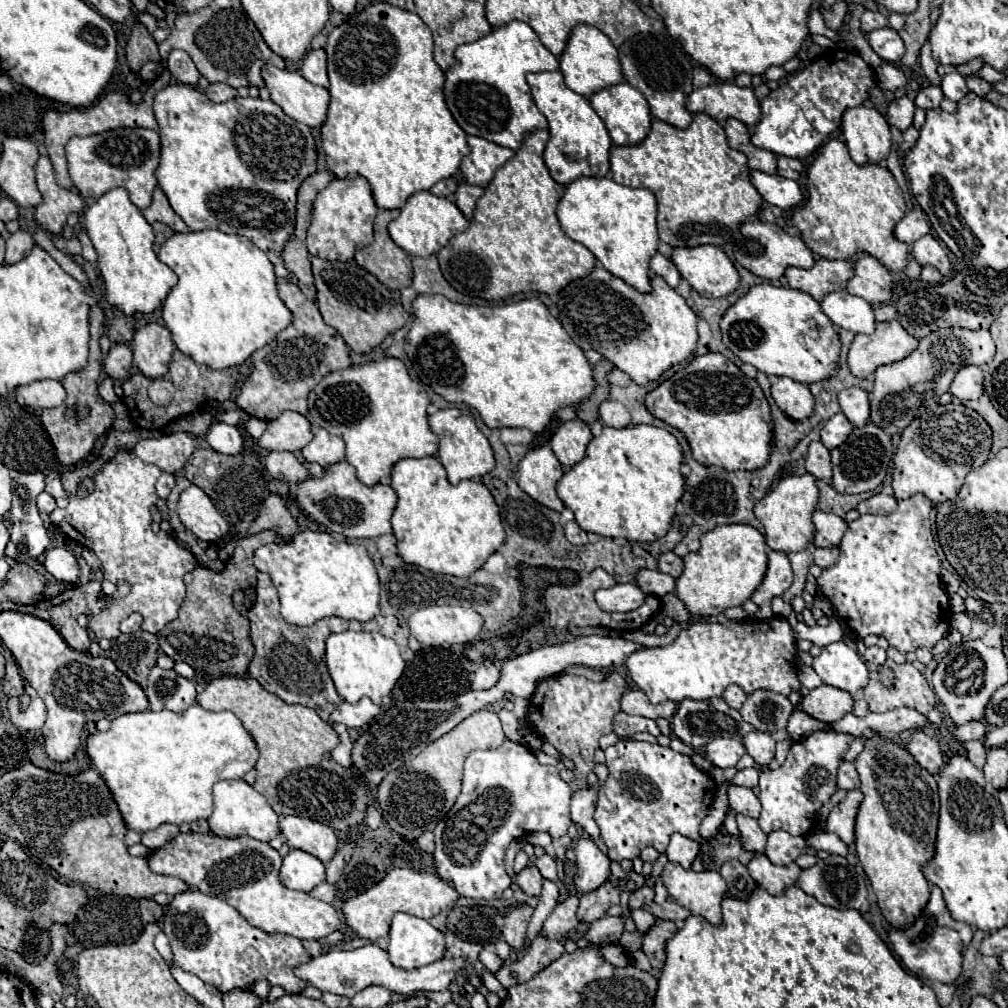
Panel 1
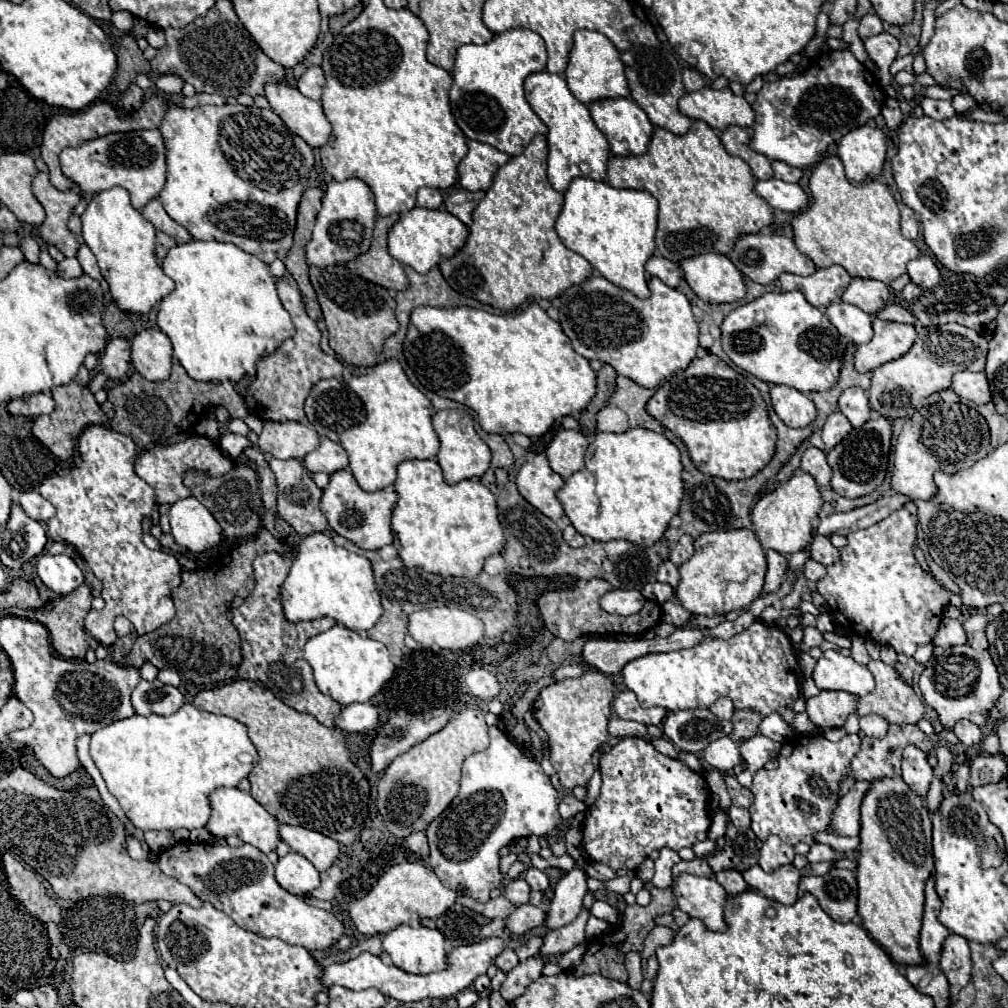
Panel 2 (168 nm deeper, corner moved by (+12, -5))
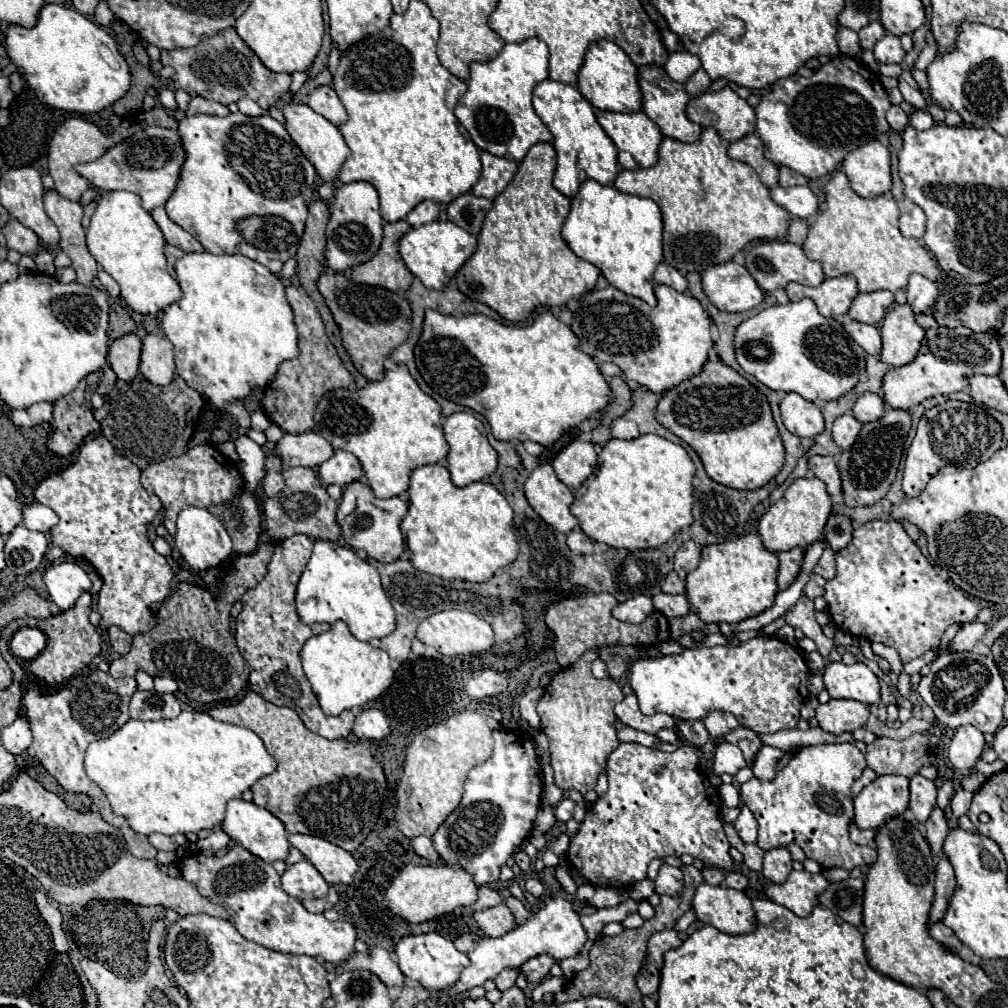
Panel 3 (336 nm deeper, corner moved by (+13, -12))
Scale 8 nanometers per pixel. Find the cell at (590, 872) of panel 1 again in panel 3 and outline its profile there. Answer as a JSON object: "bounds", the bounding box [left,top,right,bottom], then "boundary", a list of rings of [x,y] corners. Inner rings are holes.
{"bounds":[450,898,588,996],"boundary":[[[554,898],[548,904],[544,904],[524,924],[516,926],[514,932],[506,932],[506,936],[500,936],[500,938],[482,938],[478,942],[478,946],[472,952],[468,952],[470,966],[464,968],[460,980],[454,984],[450,994],[452,996],[464,994],[474,986],[482,986],[486,980],[494,980],[502,970],[518,968],[526,960],[540,956],[540,954],[548,954],[556,962],[570,958],[570,956],[578,956],[586,944],[586,938],[588,936],[586,936],[582,924],[578,920],[578,914],[572,908],[572,902],[568,902],[564,898]]]}

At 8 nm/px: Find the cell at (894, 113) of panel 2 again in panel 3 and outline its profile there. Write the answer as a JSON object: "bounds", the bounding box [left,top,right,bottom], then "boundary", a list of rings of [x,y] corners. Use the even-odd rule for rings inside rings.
{"bounds":[886,106,908,132],"boundary":[[[892,106],[886,114],[886,120],[892,126],[892,130],[896,130],[896,132],[902,132],[908,126],[908,114],[900,106]]]}

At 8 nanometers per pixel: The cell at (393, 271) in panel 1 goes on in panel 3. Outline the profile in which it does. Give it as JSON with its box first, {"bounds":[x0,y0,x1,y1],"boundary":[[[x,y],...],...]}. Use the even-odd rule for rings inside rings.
{"bounds":[352,220,414,292],"boundary":[[[404,220],[386,224],[384,240],[382,240],[378,254],[372,260],[352,268],[352,280],[358,284],[380,286],[380,288],[386,288],[392,292],[408,290],[414,276],[406,268],[406,264],[398,252],[398,242],[408,230],[410,230],[410,224]]]}

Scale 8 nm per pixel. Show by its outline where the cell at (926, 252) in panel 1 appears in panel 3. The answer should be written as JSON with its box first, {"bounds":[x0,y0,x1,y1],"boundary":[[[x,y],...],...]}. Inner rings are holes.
{"bounds":[906,274,938,314],"boundary":[[[912,274],[910,284],[906,288],[906,294],[908,294],[908,304],[910,304],[912,312],[922,314],[922,312],[928,312],[934,306],[936,296],[938,296],[938,288],[926,276]]]}

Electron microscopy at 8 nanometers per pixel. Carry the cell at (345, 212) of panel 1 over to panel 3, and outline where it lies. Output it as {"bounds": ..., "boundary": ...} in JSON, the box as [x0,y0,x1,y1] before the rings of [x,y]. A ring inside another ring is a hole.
{"bounds":[326,180,384,272],"boundary":[[[362,180],[340,184],[334,194],[334,202],[330,208],[330,222],[326,228],[326,238],[328,238],[326,266],[336,272],[344,272],[370,260],[382,244],[382,226],[384,220],[380,216],[376,188],[370,182],[362,182]]]}

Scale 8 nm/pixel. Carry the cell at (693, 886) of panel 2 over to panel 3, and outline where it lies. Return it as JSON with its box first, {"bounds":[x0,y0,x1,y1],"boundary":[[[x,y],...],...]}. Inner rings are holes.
{"bounds":[692,884,756,934],"boundary":[[[700,884],[692,908],[700,922],[710,924],[724,934],[748,934],[756,928],[752,900],[746,892]]]}

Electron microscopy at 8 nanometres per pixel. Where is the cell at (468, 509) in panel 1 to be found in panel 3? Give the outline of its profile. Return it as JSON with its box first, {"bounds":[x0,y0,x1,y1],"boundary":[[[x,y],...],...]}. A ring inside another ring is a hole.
{"bounds":[402,464,520,582],"boundary":[[[426,464],[412,472],[408,488],[410,510],[402,520],[402,532],[406,546],[412,552],[410,562],[428,574],[440,576],[444,580],[468,580],[468,582],[486,582],[494,576],[496,570],[506,568],[518,556],[520,544],[512,532],[514,510],[506,498],[490,482],[472,482],[464,488],[458,488],[450,480],[450,472],[440,464]]]}

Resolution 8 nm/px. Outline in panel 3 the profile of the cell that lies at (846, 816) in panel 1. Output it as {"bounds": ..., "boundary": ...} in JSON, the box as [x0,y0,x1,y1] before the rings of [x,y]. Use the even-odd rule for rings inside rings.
{"bounds":[854,776,908,828],"boundary":[[[878,776],[854,798],[854,822],[860,828],[878,828],[886,820],[904,814],[908,800],[906,776]]]}

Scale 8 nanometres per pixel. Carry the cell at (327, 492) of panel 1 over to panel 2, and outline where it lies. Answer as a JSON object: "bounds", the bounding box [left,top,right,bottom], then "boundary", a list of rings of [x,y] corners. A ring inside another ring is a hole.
{"bounds":[319,469,397,549],"boundary":[[[343,469],[343,471],[335,471],[329,477],[329,485],[323,489],[319,507],[335,533],[353,541],[361,549],[379,549],[383,545],[393,543],[391,511],[393,511],[395,503],[397,503],[397,495],[395,495],[393,487],[375,491],[375,493],[367,493],[357,485],[353,475]]]}

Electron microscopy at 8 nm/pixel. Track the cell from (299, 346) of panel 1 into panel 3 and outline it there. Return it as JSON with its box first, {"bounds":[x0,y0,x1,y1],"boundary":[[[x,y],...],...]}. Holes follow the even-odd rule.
{"bounds":[264,286,352,434],"boundary":[[[294,286],[286,288],[286,298],[294,310],[296,328],[300,334],[300,356],[286,360],[276,374],[276,380],[266,388],[264,392],[264,408],[268,418],[278,424],[288,434],[302,434],[314,428],[314,408],[318,400],[332,390],[348,388],[352,384],[352,374],[346,370],[344,362],[340,360],[336,348],[328,340],[328,334],[324,330],[322,318],[316,310],[316,304],[310,300],[310,296]]]}

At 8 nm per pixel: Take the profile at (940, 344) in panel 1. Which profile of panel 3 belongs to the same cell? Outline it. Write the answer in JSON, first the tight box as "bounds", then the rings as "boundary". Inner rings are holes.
{"bounds":[884,328,1002,410],"boundary":[[[932,328],[914,362],[888,370],[884,376],[884,402],[890,408],[910,410],[912,406],[956,390],[968,388],[970,374],[998,374],[1002,368],[1002,350],[998,338],[992,334],[976,334],[970,328]]]}

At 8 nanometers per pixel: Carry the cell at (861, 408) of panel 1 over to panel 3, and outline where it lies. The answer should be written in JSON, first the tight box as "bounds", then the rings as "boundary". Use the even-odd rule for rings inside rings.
{"bounds":[852,392,884,422],"boundary":[[[864,392],[862,396],[858,396],[852,414],[856,420],[860,422],[876,422],[882,418],[884,414],[884,400],[882,396],[874,394],[874,392]]]}

